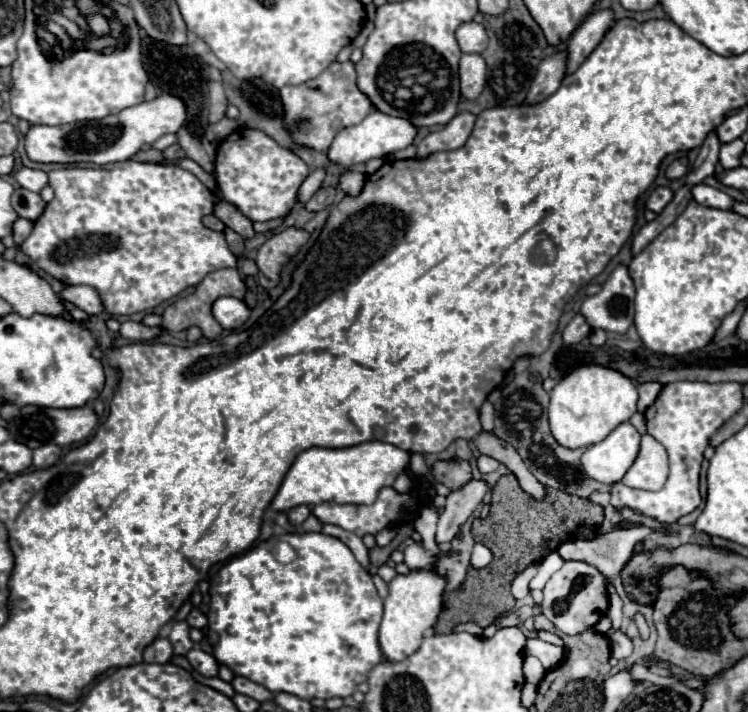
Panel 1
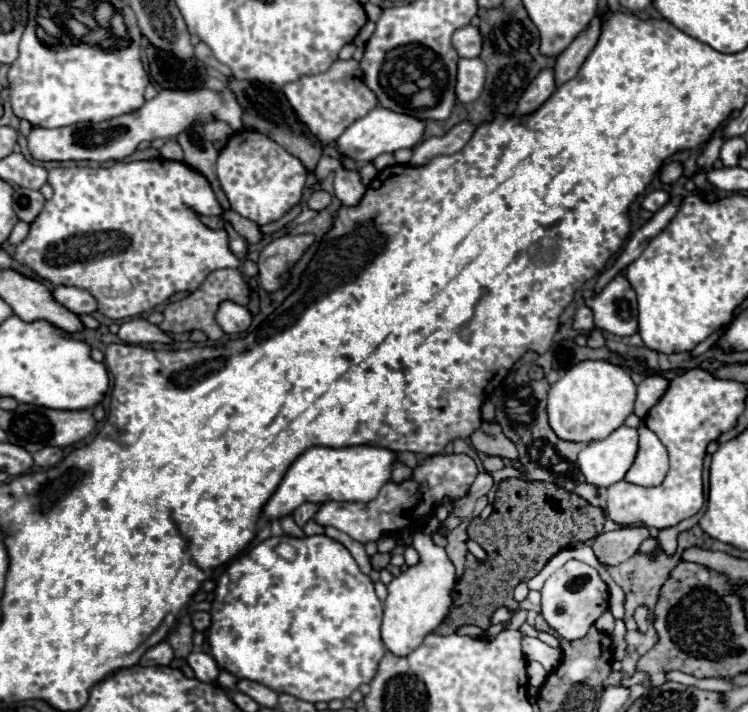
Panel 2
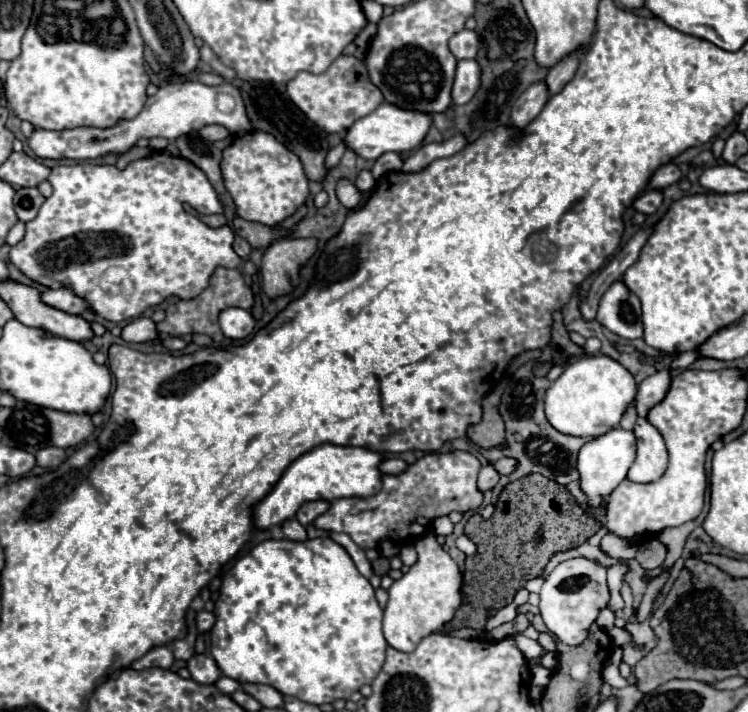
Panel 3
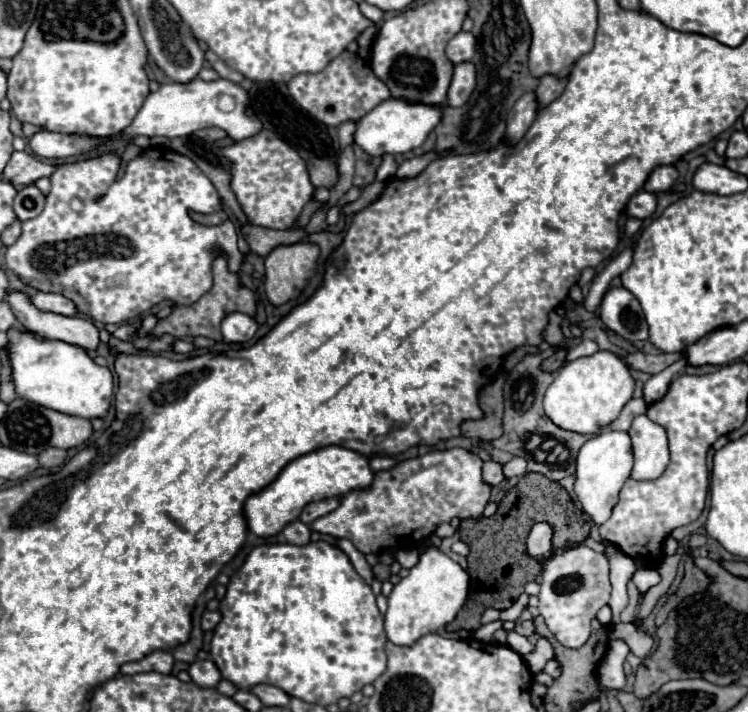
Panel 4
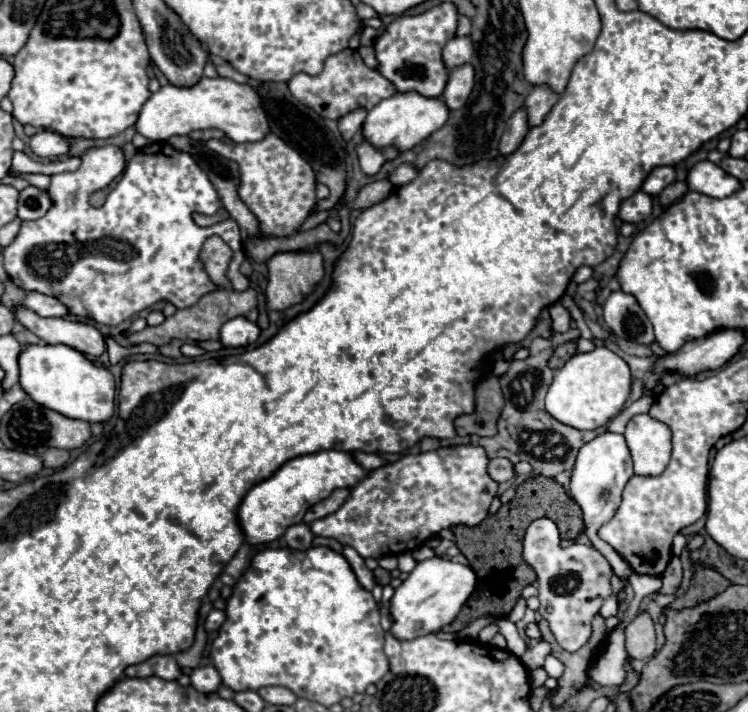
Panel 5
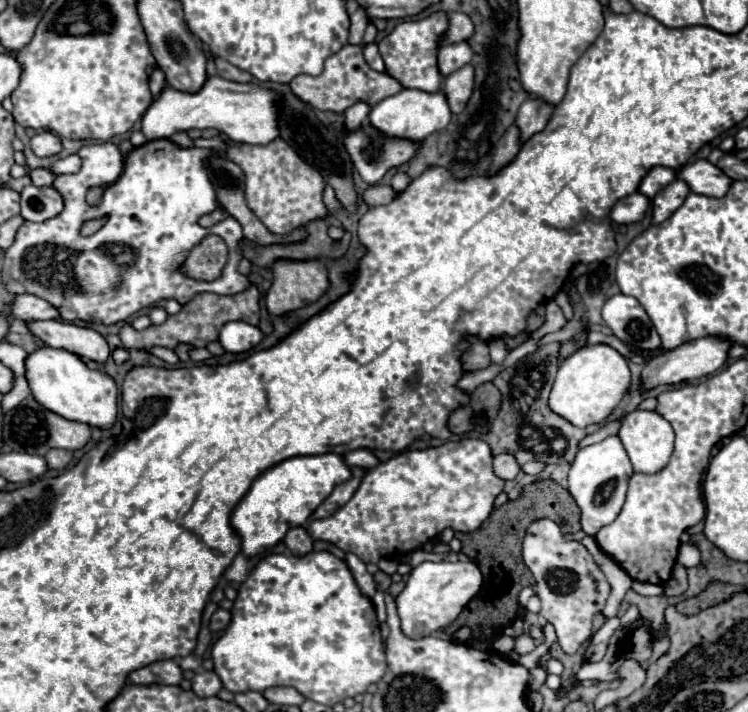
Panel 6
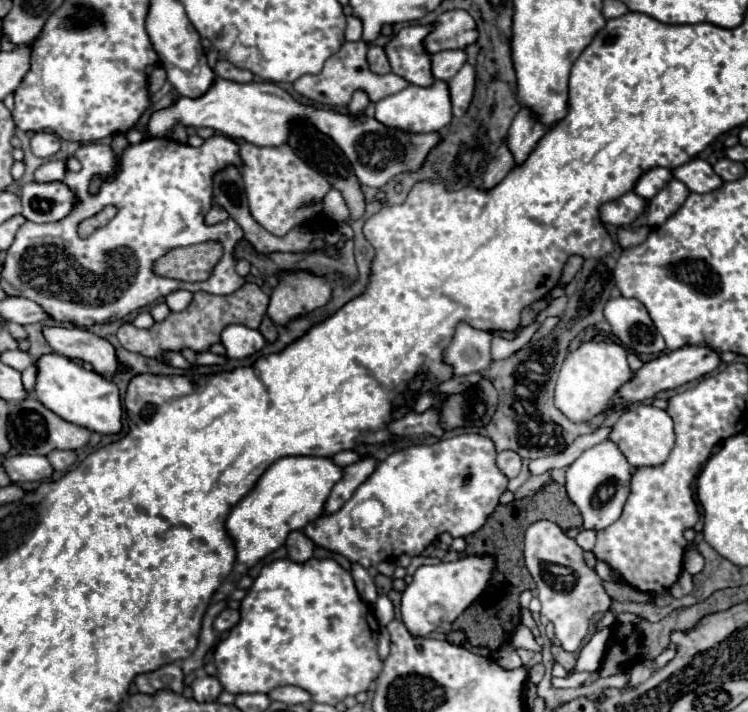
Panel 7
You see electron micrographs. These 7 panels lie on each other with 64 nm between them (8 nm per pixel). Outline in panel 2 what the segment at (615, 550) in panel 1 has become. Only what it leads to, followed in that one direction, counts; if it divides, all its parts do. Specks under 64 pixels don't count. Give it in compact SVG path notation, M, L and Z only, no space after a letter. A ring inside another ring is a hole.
M620 528L614 532L598 534L592 550L604 564L620 564L634 556L648 536L648 528Z

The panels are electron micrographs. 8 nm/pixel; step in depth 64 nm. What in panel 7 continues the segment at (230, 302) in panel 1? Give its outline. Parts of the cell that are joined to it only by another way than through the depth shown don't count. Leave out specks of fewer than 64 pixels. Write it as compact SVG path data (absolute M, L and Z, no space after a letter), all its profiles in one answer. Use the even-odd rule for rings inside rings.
M232 324L222 332L222 344L226 346L228 358L244 360L266 346L264 336L258 330L246 328L242 324Z

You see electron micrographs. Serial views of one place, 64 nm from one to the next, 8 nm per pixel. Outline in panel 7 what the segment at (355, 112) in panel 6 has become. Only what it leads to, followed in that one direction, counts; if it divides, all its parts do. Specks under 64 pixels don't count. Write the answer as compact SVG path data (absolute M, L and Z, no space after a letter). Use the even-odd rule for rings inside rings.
M356 90L352 100L350 100L350 104L348 104L348 108L350 108L350 112L364 112L368 102L370 102L370 98L366 96L366 92L364 90Z

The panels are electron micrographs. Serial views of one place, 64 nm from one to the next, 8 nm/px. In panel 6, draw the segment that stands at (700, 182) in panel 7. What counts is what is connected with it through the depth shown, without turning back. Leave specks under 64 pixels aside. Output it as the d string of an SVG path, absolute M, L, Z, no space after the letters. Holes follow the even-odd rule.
M696 160L692 164L686 164L678 178L684 180L692 192L706 194L706 196L724 196L732 184L728 176L722 176L722 170L718 170L708 160Z

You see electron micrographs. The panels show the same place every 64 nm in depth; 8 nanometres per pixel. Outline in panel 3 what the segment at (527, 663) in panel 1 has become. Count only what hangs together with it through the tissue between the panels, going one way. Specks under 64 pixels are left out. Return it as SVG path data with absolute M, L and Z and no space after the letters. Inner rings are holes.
M532 666L532 684L546 686L550 682L550 672L544 666Z

